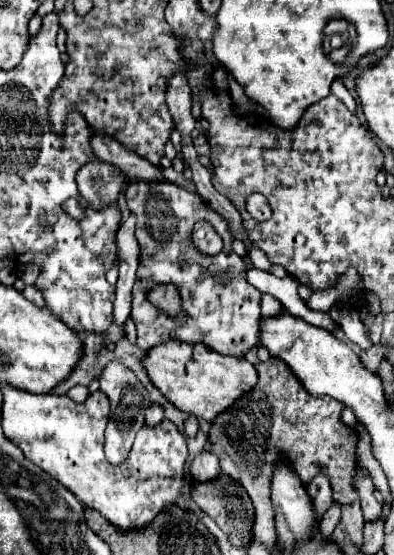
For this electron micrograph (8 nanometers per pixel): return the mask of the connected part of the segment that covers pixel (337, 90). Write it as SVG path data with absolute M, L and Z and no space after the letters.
M337 80L337 82L333 82L333 86L331 86L331 94L333 96L337 96L345 106L347 106L347 110L351 112L351 114L355 114L355 108L357 108L357 104L355 104L355 100L353 100L353 96L349 94L349 90L345 88L345 84L341 82L341 80Z

